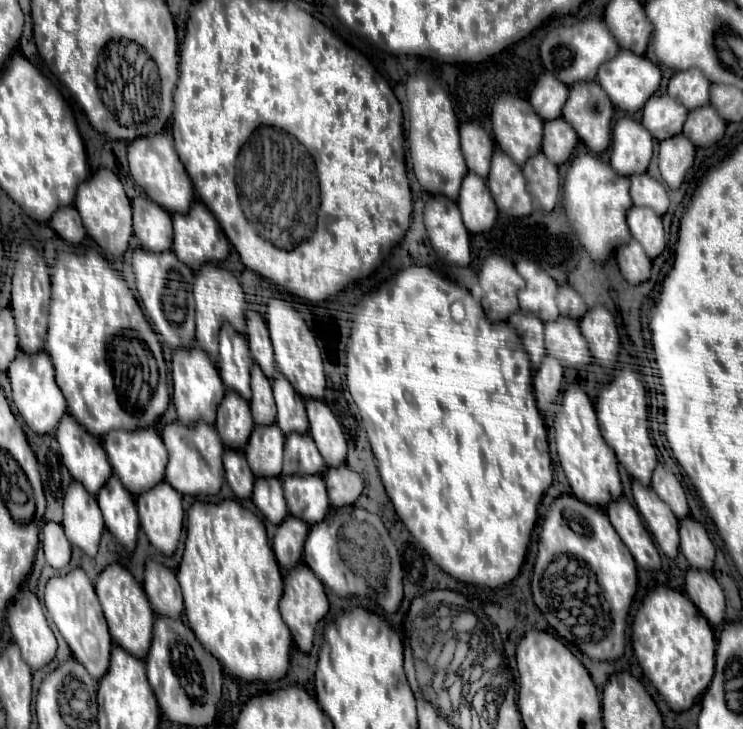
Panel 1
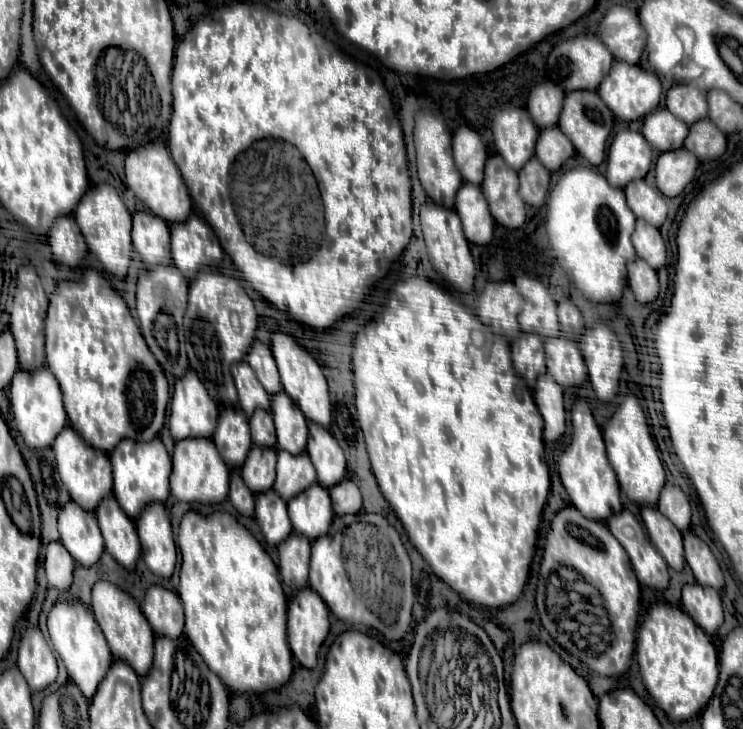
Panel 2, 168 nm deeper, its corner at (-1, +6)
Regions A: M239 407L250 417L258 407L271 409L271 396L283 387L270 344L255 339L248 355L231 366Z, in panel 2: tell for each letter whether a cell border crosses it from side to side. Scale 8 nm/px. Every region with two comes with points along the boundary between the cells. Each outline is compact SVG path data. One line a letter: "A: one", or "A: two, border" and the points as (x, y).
A: two, border (243, 360), (249, 365), (263, 390), (270, 397)

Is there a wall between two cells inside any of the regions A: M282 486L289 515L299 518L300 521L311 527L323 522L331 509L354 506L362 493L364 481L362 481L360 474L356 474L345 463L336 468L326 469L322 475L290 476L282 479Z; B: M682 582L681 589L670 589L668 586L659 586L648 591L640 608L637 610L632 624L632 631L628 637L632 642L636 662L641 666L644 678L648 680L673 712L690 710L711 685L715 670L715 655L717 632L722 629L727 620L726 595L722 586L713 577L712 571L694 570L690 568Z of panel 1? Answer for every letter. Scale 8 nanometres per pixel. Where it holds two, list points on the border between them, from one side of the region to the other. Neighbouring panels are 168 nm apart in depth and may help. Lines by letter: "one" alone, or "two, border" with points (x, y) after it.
A: two, border (322, 475), (326, 492), (331, 508)
B: two, border (682, 589), (699, 613), (716, 630)

